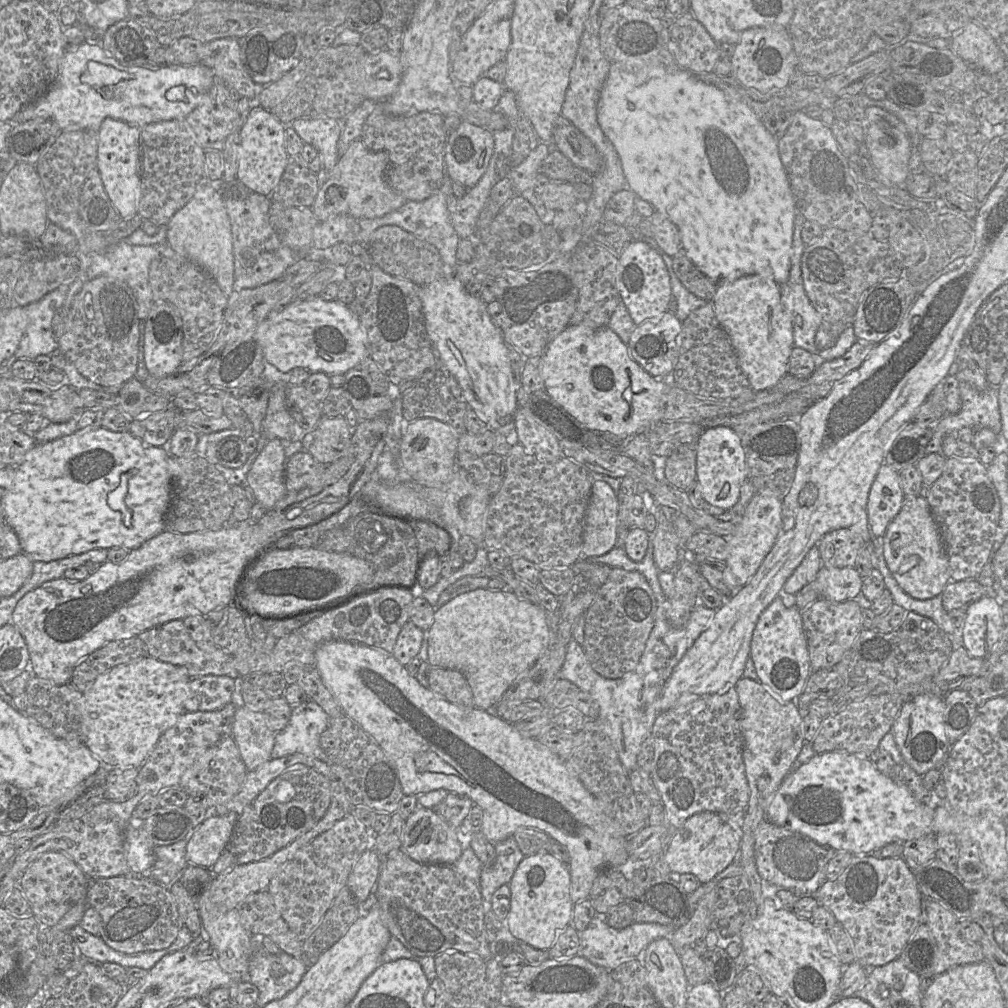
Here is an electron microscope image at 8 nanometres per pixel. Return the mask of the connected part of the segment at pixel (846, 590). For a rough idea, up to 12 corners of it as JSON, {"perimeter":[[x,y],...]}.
{"perimeter":[[822,566],[821,598],[856,599],[863,578],[855,567]]}

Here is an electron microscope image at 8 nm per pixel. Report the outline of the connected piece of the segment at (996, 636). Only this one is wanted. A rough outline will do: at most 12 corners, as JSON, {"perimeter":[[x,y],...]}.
{"perimeter":[[988,595],[966,609],[963,647],[985,658],[1005,624],[1001,602]]}

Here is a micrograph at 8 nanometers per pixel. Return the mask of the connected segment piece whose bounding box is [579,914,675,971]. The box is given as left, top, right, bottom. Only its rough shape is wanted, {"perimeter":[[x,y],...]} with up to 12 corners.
{"perimeter":[[595,914],[579,932],[579,954],[608,971],[637,959],[674,928],[610,927]]}

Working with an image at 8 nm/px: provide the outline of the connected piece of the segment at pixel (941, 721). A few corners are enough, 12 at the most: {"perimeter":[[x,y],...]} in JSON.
{"perimeter":[[944,697],[902,705],[891,732],[923,776],[941,769],[952,746]]}

